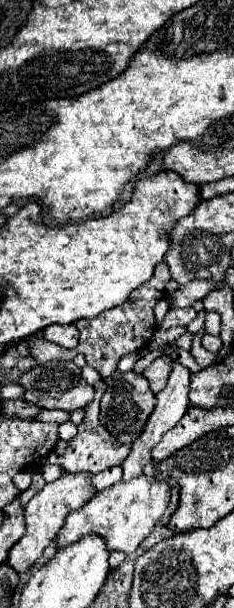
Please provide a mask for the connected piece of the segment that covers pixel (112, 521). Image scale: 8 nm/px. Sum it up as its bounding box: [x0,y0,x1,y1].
[57,476,169,554]

